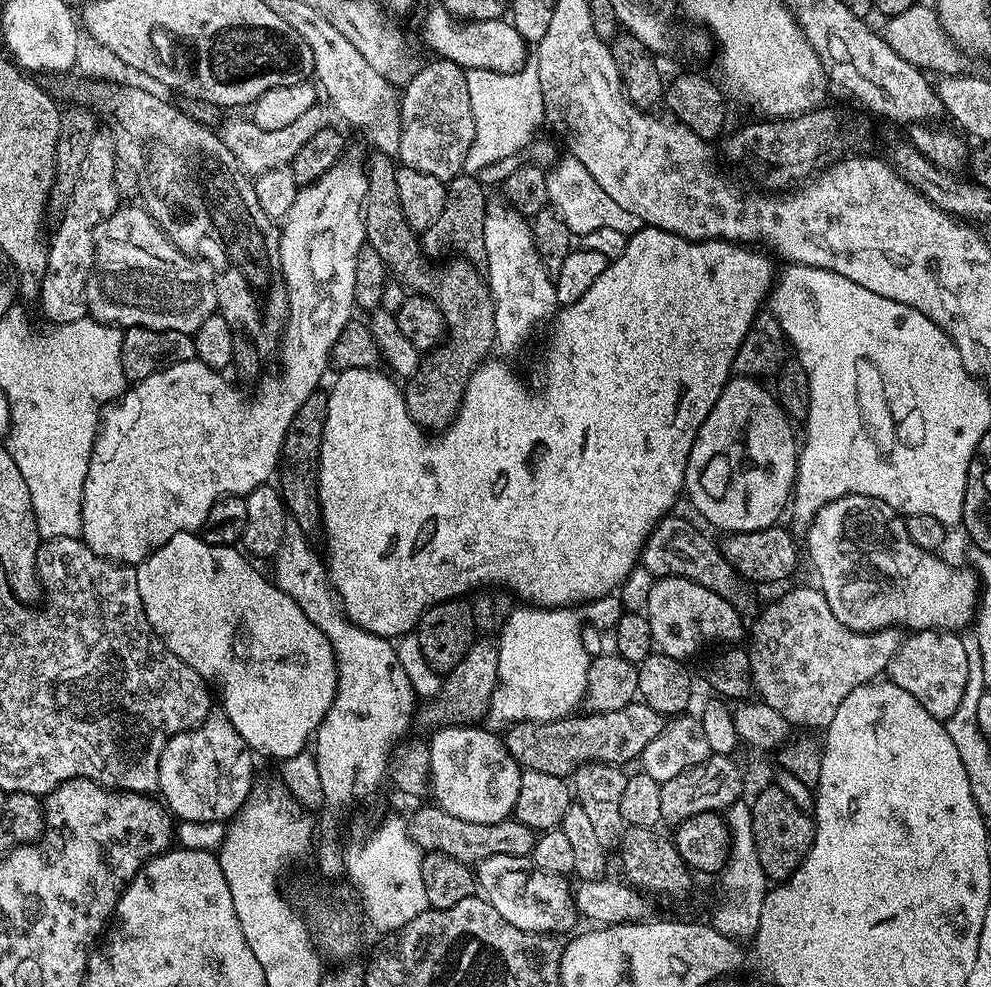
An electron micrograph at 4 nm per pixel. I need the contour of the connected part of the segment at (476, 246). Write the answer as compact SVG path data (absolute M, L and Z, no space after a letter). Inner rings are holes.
M461 174L455 176L453 180L447 181L446 206L442 206L442 214L438 214L438 222L430 226L422 234L422 247L424 255L429 258L448 258L455 254L457 257L469 260L471 264L484 266L487 262L486 243L483 238L483 224L490 211L488 196L484 193L484 188L479 184L477 177L472 174Z

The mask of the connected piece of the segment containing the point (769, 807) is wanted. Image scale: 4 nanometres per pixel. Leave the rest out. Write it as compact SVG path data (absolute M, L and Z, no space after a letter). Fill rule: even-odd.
M775 786L758 794L750 807L752 810L752 833L754 834L754 846L758 850L758 862L762 862L762 870L768 875L769 881L783 882L794 874L794 870L804 861L810 850L814 831L813 817L799 809L790 797L787 797L782 790Z

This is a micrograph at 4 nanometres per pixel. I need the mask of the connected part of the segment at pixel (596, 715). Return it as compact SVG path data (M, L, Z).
M635 700L620 708L618 710L613 710L612 712L584 712L584 715L573 714L571 716L558 716L550 721L532 721L532 770L538 770L539 773L544 774L554 774L555 776L569 777L573 775L577 769L579 769L584 764L591 763L601 763L601 764L614 764L617 766L626 766L627 763L632 761L637 761L640 757L642 750L645 749L645 746L649 745L650 742L654 740L660 734L666 725L666 718L661 715L660 712L654 710L650 706L646 706L643 701Z

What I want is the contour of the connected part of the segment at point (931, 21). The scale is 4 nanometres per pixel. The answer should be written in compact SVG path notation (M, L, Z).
M917 2L909 10L889 17L885 24L885 28L882 28L884 41L900 58L906 59L921 71L940 72L942 76L971 75L975 71L975 59L949 38L941 26L940 16L931 5Z

